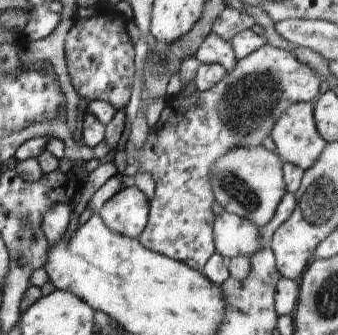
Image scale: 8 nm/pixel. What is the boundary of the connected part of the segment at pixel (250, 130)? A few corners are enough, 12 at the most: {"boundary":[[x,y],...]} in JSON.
{"boundary":[[266,43],[166,97],[137,150],[156,187],[142,246],[202,273],[210,167],[262,146],[322,78]]}

